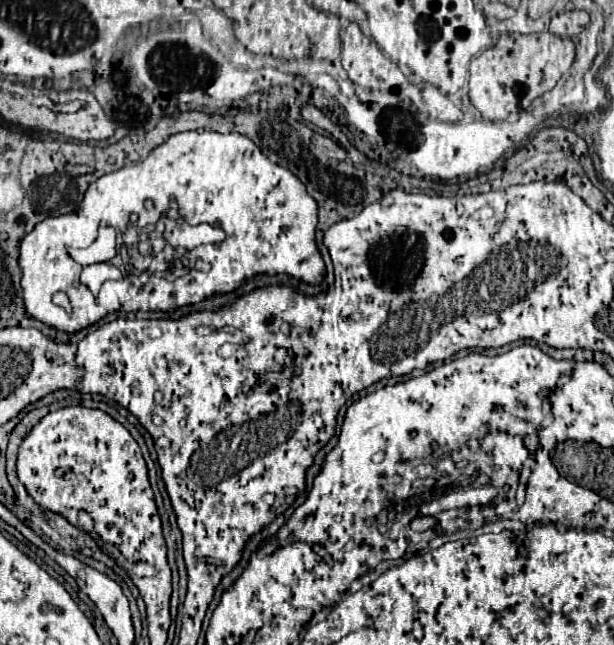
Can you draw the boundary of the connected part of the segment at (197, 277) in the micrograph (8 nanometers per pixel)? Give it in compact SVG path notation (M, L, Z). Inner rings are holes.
M215 131L177 133L153 149L147 159L91 183L75 213L49 217L23 237L19 267L25 311L49 327L75 333L107 313L173 311L181 305L199 303L213 293L237 289L245 277L255 273L289 273L305 283L319 283L325 265L315 245L315 227L317 203L307 195L305 185L289 169L271 163L251 139ZM179 215L189 217L189 223L203 219L221 227L227 235L225 241L199 247L187 257L173 255L167 245L155 253L153 241L163 237L165 221ZM99 225L111 225L119 241L151 243L127 251L127 265L121 269L123 279L103 283L95 301L93 293L79 281L83 267L73 261L57 236L65 233L65 241L95 241ZM161 269L171 275L161 275ZM57 291L71 297L71 313L53 305L51 297Z

